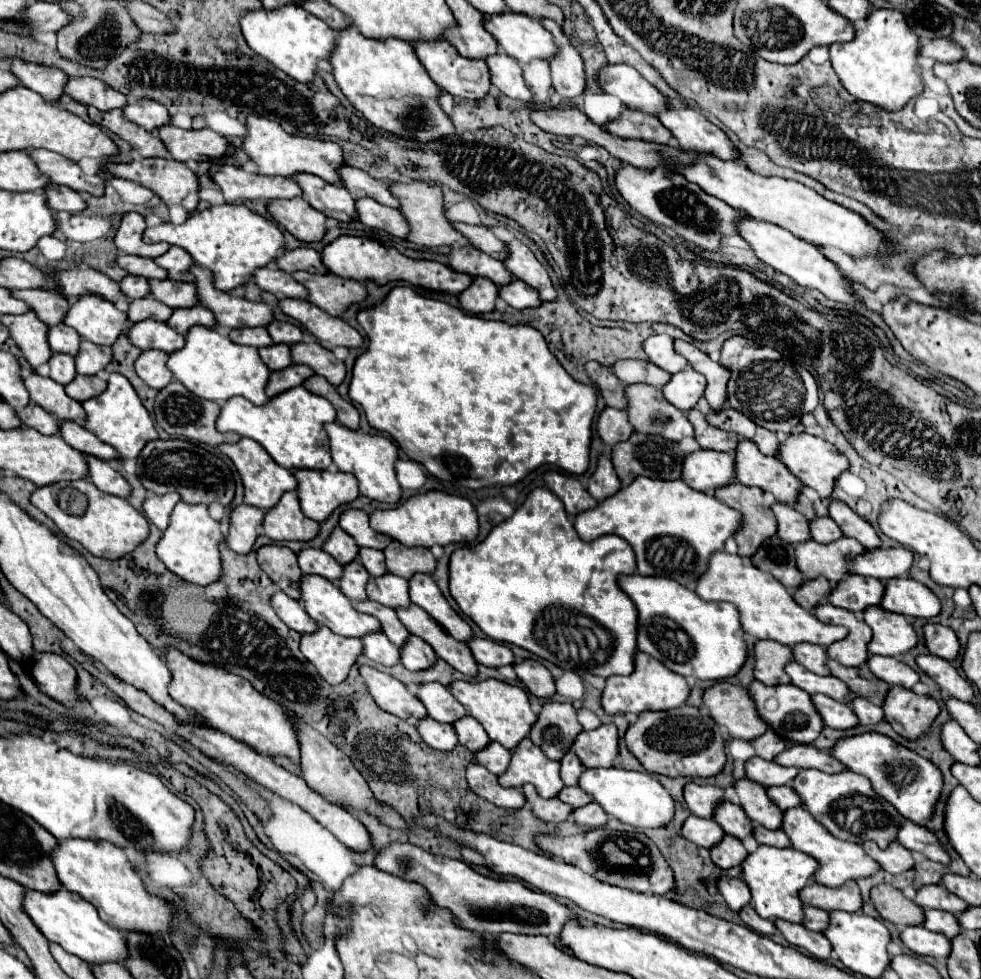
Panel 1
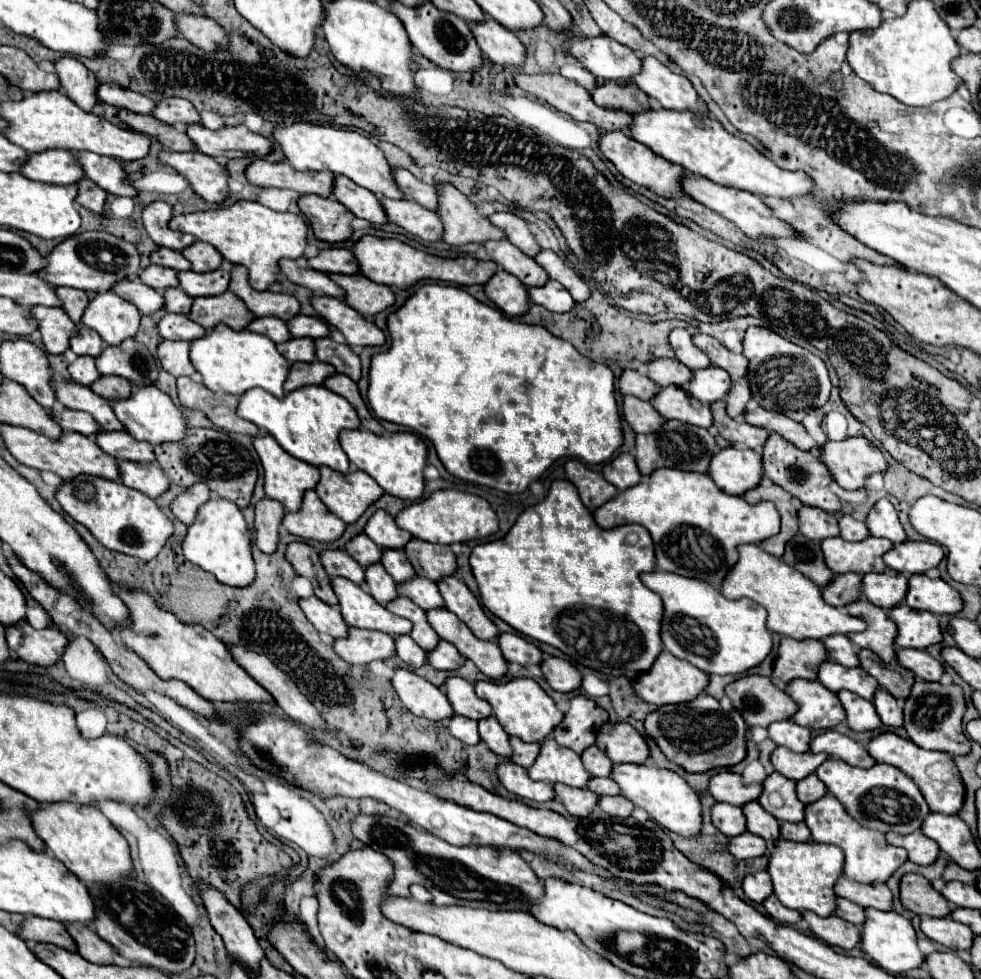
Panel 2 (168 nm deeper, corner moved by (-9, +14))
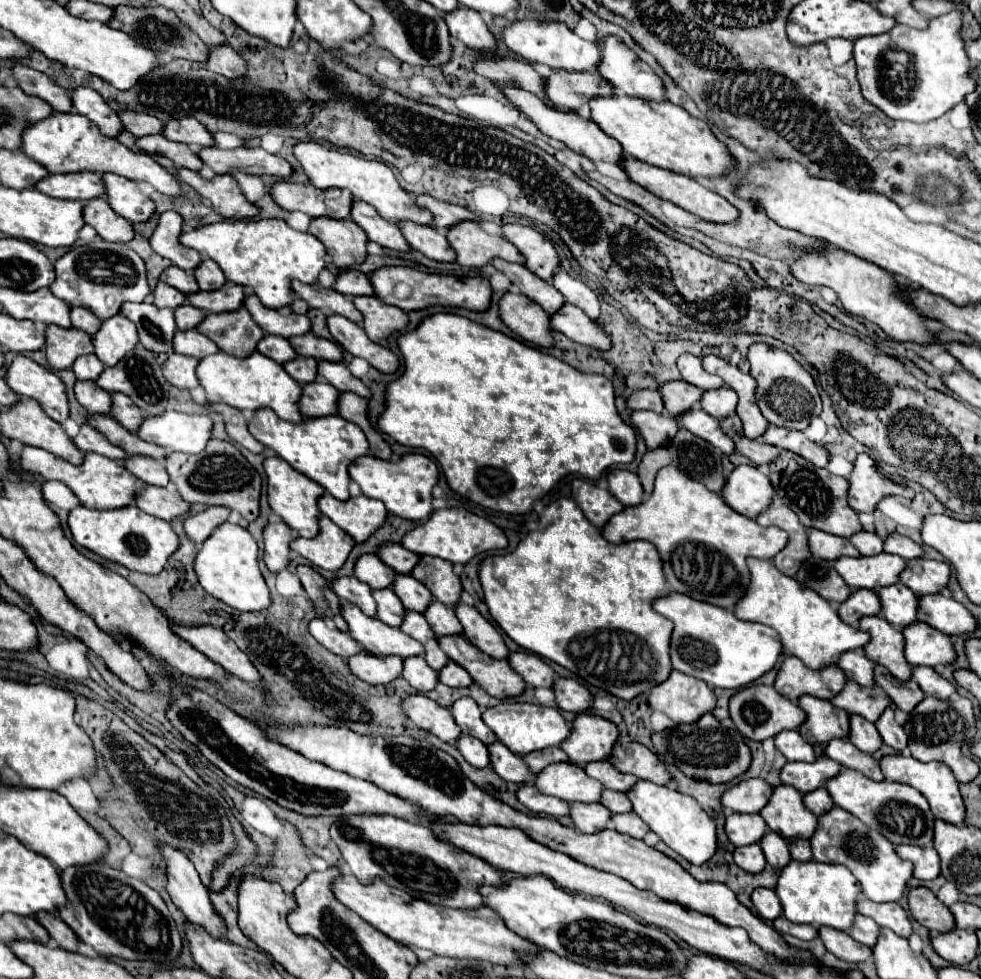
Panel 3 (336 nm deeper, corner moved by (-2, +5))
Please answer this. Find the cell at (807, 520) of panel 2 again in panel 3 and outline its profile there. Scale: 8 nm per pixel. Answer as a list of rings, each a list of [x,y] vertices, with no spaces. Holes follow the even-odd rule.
[[[807,529],[807,539],[809,539],[809,551],[813,557],[825,559],[825,561],[835,561],[843,555],[859,557],[859,551],[847,539],[841,539],[837,535],[825,535],[823,531]]]

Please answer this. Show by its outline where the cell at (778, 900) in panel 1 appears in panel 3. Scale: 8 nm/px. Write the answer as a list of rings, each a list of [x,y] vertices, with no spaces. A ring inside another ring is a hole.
[[[791,861],[779,871],[775,893],[781,901],[783,915],[793,923],[809,923],[815,927],[827,925],[839,931],[849,931],[853,915],[857,913],[855,903],[859,899],[861,887],[853,873],[841,865],[811,861]]]

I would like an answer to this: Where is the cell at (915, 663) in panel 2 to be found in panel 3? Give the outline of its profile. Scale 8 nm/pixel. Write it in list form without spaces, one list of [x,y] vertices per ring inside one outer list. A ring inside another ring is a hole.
[[[911,667],[911,679],[917,681],[921,691],[935,699],[949,699],[955,695],[955,685],[943,679],[933,667]]]

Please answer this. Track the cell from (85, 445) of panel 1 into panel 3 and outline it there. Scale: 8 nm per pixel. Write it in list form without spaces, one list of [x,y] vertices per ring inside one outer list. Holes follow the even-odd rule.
[[[131,455],[129,459],[125,459],[123,467],[133,473],[137,479],[149,483],[149,485],[159,485],[165,487],[169,483],[169,475],[165,471],[165,467],[161,465],[161,461],[157,459],[149,459],[147,455]]]

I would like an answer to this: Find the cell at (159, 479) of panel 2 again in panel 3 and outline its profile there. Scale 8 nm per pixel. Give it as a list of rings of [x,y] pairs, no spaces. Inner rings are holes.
[[[143,485],[137,491],[135,505],[141,511],[145,511],[149,515],[155,515],[159,519],[165,519],[165,521],[171,521],[173,517],[183,515],[189,509],[189,503],[181,499],[175,485],[167,485],[167,487]]]

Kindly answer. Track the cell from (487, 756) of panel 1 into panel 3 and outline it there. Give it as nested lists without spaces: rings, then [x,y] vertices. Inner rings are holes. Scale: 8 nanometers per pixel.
[[[549,747],[549,749],[543,749],[543,751],[531,751],[529,755],[523,755],[521,759],[525,759],[525,765],[533,773],[539,773],[545,765],[549,765],[553,761],[569,761],[567,755],[559,747]]]

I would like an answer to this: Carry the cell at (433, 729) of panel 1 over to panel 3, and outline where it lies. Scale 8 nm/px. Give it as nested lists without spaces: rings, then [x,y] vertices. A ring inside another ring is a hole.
[[[461,735],[457,739],[457,749],[473,767],[489,765],[489,753],[485,753],[485,745],[479,739],[473,739],[471,735]]]

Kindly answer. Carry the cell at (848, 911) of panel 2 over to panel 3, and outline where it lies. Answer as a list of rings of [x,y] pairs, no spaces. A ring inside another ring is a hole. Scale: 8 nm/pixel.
[[[857,913],[849,935],[851,935],[855,941],[873,947],[873,945],[875,945],[875,939],[877,939],[877,931],[879,931],[879,925],[877,925],[873,919]]]

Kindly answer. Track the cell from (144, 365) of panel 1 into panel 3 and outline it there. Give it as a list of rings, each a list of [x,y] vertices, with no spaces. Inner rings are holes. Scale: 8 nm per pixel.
[[[171,353],[167,357],[167,361],[163,363],[163,375],[165,379],[179,387],[179,389],[191,389],[197,387],[199,381],[195,377],[195,367],[197,367],[197,359],[189,357],[189,355],[179,355],[179,353]]]

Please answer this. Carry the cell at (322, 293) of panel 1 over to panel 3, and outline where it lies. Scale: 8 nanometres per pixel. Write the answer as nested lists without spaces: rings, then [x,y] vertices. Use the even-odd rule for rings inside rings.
[[[375,295],[353,297],[353,305],[363,313],[363,329],[369,339],[379,341],[389,337],[393,331],[401,331],[407,325],[405,311],[379,301]]]

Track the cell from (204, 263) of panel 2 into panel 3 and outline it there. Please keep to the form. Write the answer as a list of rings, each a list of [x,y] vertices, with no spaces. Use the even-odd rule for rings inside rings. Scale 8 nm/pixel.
[[[203,259],[203,263],[199,263],[199,267],[193,269],[193,275],[201,287],[201,291],[209,291],[209,289],[217,289],[221,287],[227,279],[223,275],[223,271],[217,267],[217,263],[213,263],[211,259]]]

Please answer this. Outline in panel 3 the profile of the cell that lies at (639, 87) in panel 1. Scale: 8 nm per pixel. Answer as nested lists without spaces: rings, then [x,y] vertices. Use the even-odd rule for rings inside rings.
[[[515,21],[511,27],[503,31],[503,41],[507,47],[521,55],[529,63],[543,63],[551,69],[563,71],[595,71],[597,63],[601,63],[601,49],[597,43],[585,41],[573,31],[569,31],[563,23],[555,21]]]

